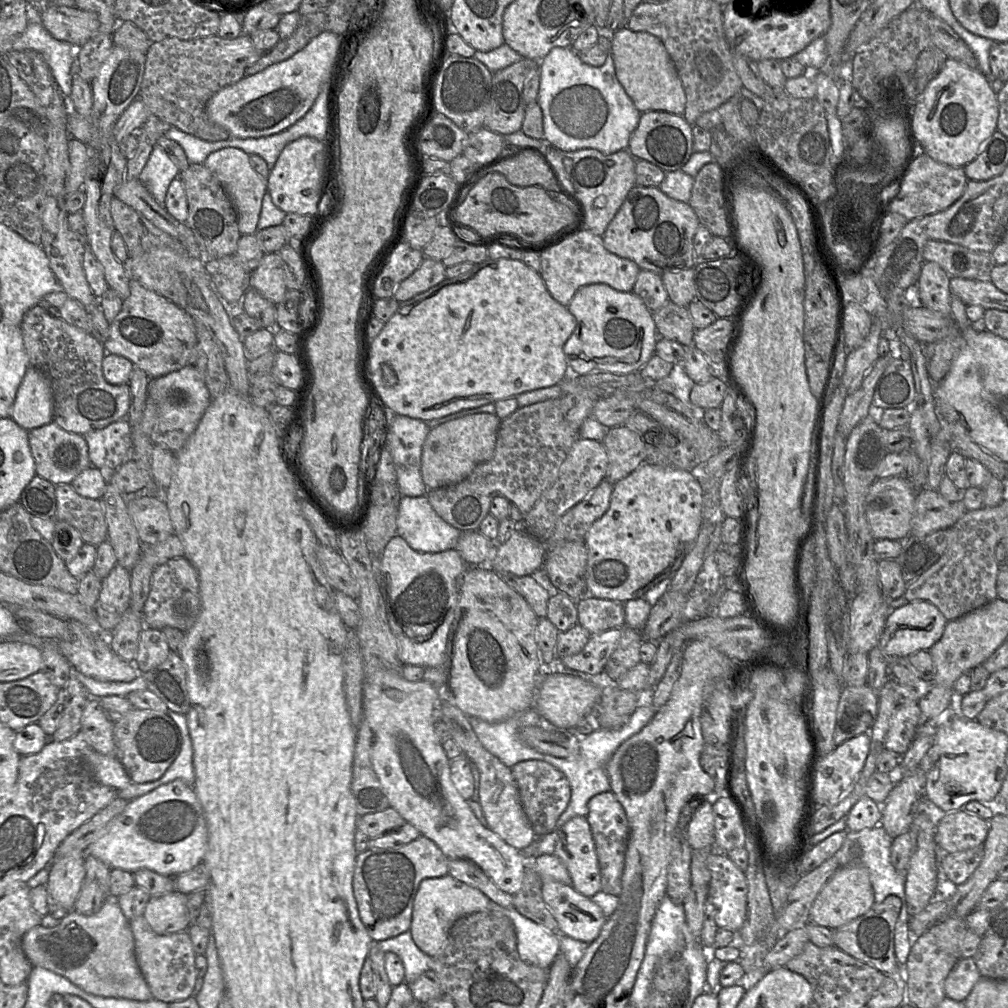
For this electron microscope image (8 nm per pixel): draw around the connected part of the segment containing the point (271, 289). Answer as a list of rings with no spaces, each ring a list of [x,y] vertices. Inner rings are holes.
[[[277,252],[265,254],[250,276],[251,288],[273,304],[279,304],[288,290],[282,259]]]

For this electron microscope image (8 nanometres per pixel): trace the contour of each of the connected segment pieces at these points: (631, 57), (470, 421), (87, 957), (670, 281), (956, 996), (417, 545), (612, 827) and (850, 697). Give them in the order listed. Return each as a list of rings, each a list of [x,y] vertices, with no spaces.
[[[627,26],[616,30],[612,36],[611,53],[616,77],[641,112],[665,111],[683,115],[686,107],[686,94],[662,41],[648,32],[634,32]]]
[[[476,413],[430,429],[421,455],[421,474],[428,491],[459,483],[467,478],[477,465],[490,460],[494,455],[501,421],[496,414]]]
[[[111,897],[93,915],[71,910],[52,928],[33,927],[23,936],[22,948],[34,967],[42,967],[64,977],[89,994],[134,1001],[152,999],[136,961],[129,920],[116,899]]]
[[[694,268],[666,271],[661,277],[669,301],[687,307],[695,299]]]
[[[973,958],[960,959],[945,980],[946,997],[954,1001],[965,1001],[981,977]]]
[[[402,496],[398,506],[397,535],[415,551],[437,553],[455,548],[462,531],[445,522],[433,509],[427,496]]]
[[[611,791],[602,792],[593,796],[588,802],[588,808],[589,813],[586,819],[595,842],[601,874],[601,891],[618,897],[622,891],[621,879],[630,833],[625,811]]]
[[[867,683],[843,686],[836,711],[835,747],[862,733],[869,733],[878,714],[879,692]]]

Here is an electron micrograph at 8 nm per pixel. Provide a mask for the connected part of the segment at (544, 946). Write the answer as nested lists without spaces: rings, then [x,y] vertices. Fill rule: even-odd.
[[[490,900],[488,911],[508,917],[514,927],[519,957],[534,966],[550,968],[560,952],[560,936],[552,933],[515,908],[505,908]]]

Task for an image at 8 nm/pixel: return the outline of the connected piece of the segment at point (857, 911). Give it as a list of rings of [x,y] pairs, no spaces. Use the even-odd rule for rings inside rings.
[[[855,859],[841,866],[825,883],[811,906],[809,921],[831,929],[838,928],[865,914],[873,906],[874,899],[869,870]]]

